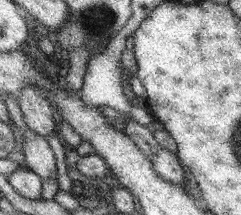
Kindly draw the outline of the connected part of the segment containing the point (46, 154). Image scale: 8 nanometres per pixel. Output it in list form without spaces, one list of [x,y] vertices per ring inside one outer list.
[[[26,126],[26,132],[23,135],[22,151],[24,151],[26,169],[36,173],[43,180],[46,178],[58,179],[54,151],[44,136],[38,135],[28,126]]]

